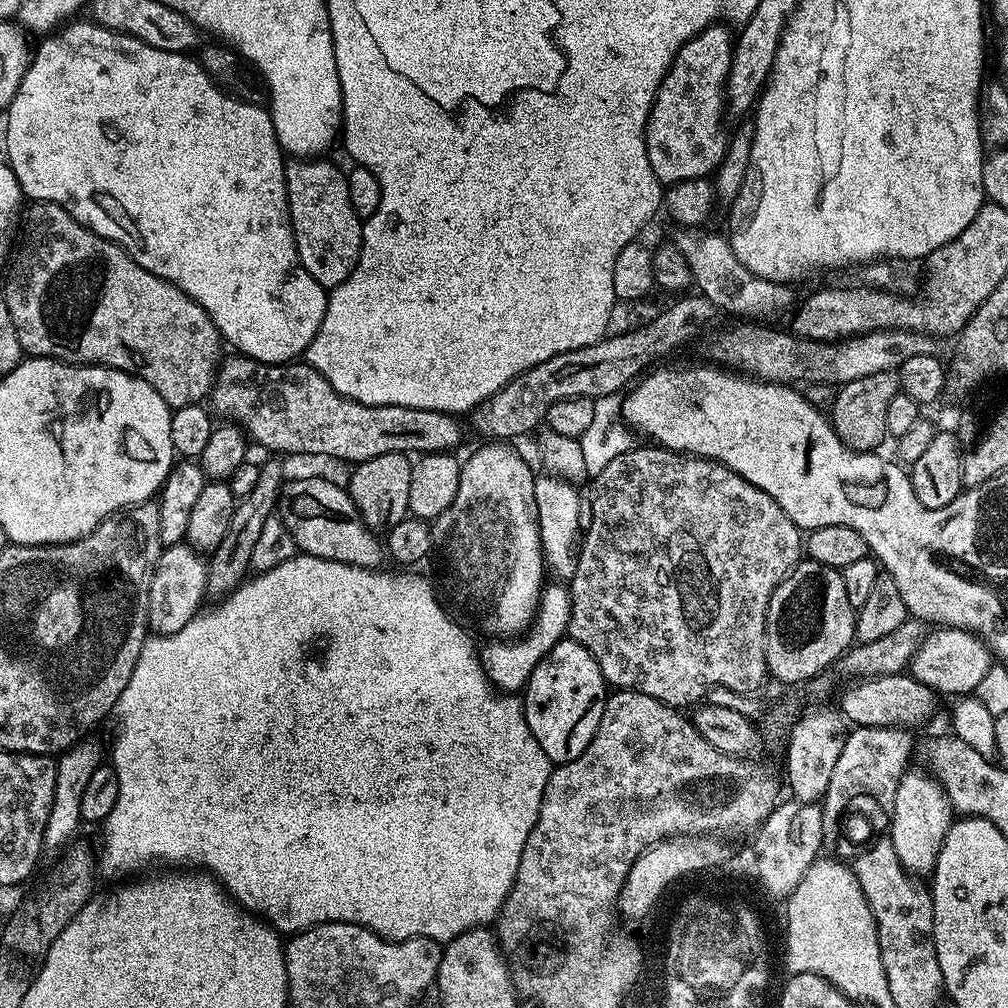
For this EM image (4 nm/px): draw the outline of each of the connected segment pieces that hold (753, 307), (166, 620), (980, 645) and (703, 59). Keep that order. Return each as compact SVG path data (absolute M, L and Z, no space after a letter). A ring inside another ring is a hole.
M723 235L720 236L700 236L697 238L697 240L692 240L687 245L686 243L683 245L682 251L684 253L684 257L686 258L686 262L688 263L688 268L690 271L692 271L692 284L695 285L697 288L699 295L703 296L704 299L709 300L710 303L712 303L713 309L719 310L720 308L724 312L729 312L732 316L744 316L740 318L747 318L749 321L752 322L776 322L772 320L780 320L783 318L784 315L787 314L788 311L791 313L793 309L797 307L798 304L798 296L796 300L796 292L794 289L795 287L789 286L787 283L781 282L779 280L763 280L760 276L754 276L751 275L748 271L748 268L746 266L742 266L742 262L737 258L737 256L734 254L734 250L727 242L727 239Z
M187 543L169 544L163 549L156 563L156 569L152 572L152 584L148 587L148 627L153 633L161 636L169 636L182 626L186 626L201 611L200 603L206 600L204 587L208 570L205 561L201 559L194 549L188 547Z
M940 626L929 631L917 646L912 655L910 674L937 694L945 692L953 698L963 698L975 693L976 687L993 664L994 657L980 637L961 628Z
M724 26L702 30L680 47L656 91L644 131L646 154L661 185L698 180L713 175L723 160L726 136L720 133L720 115L726 112L724 83L734 47L733 33Z

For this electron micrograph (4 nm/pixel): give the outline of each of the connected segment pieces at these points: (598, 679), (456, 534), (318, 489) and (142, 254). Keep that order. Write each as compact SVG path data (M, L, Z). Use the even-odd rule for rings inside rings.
M571 638L559 640L545 654L543 660L538 662L538 666L534 666L522 692L524 717L530 726L530 734L534 734L534 738L538 738L538 746L542 746L542 750L546 750L553 765L565 764L578 758L578 754L582 754L582 750L586 750L586 746L590 746L602 718L606 699L604 688L606 689L606 681L604 675L600 673L598 662L594 662L594 658L590 654L590 650L586 650L586 646L582 646L577 640Z
M484 442L468 461L465 459L460 465L458 494L454 502L431 525L433 545L444 555L461 594L468 596L474 607L484 608L485 622L500 638L516 638L527 633L536 619L542 589L546 584L546 563L540 545L534 498L537 477L512 447L508 442Z
M304 476L301 480L289 479L280 489L278 499L278 515L283 522L285 530L291 534L301 553L318 558L326 558L343 564L353 564L363 568L376 568L379 565L382 544L376 541L377 533L365 526L359 510L348 497L347 487L335 484L332 480L323 480L320 476Z
M95 22L87 23L69 23L45 35L41 39L44 41L35 45L32 61L28 63L26 74L18 86L18 94L14 94L8 107L8 125L4 128L4 148L8 151L6 163L18 178L21 193L32 202L62 206L79 224L120 245L134 258L134 262L138 262L138 266L185 292L190 299L198 302L198 306L202 306L202 310L206 310L221 337L227 343L229 340L237 353L267 365L286 364L303 357L322 326L328 292L303 268L298 258L288 213L284 177L286 153L276 137L271 111L258 104L247 104L245 100L229 94L205 72L199 59L191 55L158 50L133 36L112 32Z

